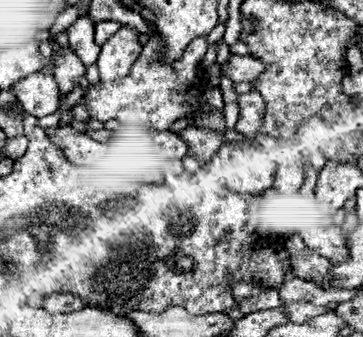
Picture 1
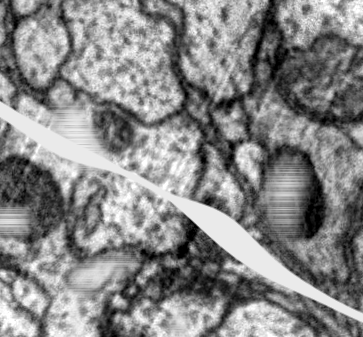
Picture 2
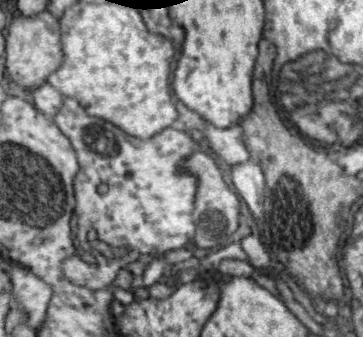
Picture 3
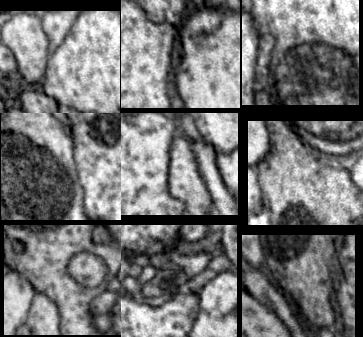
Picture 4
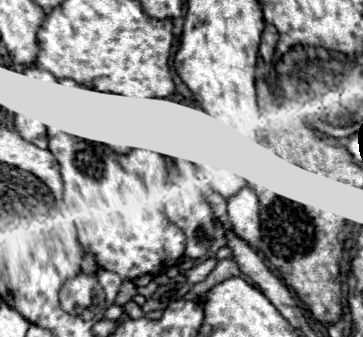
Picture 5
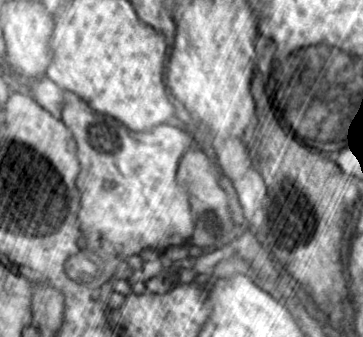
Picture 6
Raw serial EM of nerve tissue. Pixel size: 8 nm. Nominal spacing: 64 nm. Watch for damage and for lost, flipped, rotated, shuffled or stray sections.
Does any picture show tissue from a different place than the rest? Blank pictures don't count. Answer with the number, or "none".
1

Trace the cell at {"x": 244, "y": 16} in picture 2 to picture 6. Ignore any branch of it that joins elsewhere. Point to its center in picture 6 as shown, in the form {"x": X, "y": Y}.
{"x": 216, "y": 34}

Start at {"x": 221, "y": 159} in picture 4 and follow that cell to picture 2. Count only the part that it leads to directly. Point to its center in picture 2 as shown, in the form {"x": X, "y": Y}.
{"x": 230, "y": 119}

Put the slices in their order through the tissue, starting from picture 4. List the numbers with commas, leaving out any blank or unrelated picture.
4, 5, 6, 3, 2

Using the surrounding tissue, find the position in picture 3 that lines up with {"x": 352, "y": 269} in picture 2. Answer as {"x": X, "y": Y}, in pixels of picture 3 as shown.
{"x": 347, "y": 279}

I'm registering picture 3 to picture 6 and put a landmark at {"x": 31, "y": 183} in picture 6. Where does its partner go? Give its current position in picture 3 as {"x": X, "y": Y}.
{"x": 31, "y": 177}

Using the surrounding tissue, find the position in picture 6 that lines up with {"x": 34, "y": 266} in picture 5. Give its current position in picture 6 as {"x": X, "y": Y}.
{"x": 37, "y": 251}

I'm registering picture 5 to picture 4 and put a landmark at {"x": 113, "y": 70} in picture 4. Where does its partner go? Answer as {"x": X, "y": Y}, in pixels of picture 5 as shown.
{"x": 111, "y": 50}

